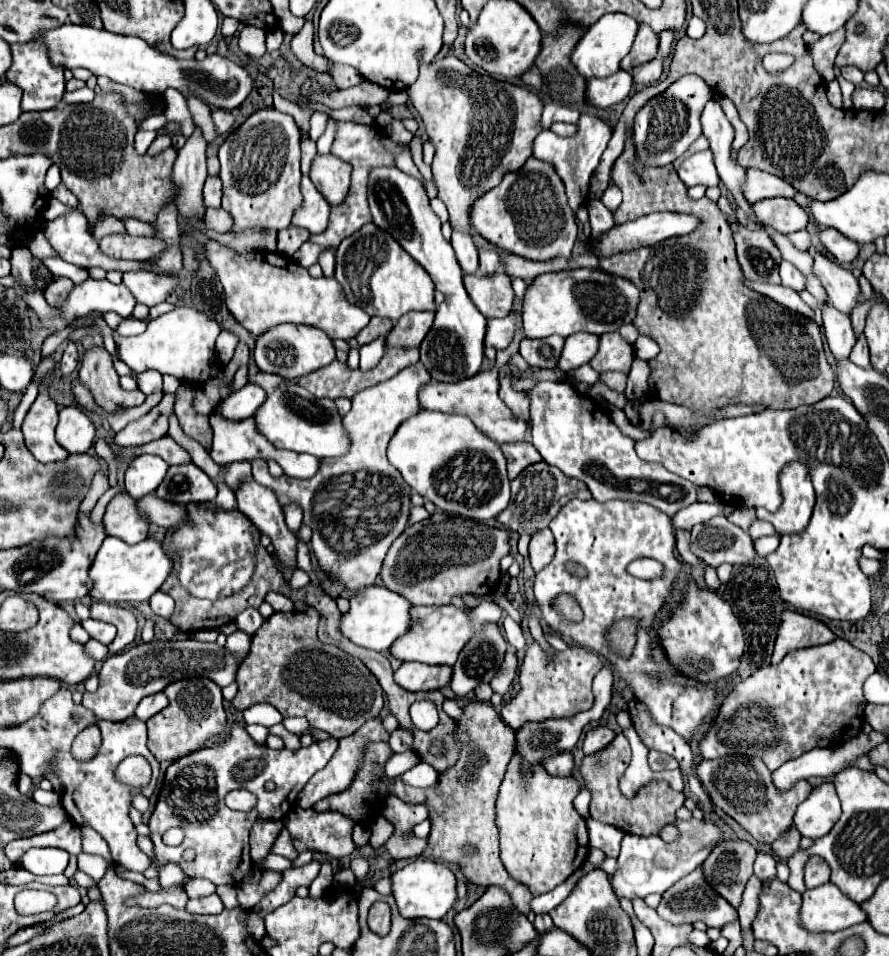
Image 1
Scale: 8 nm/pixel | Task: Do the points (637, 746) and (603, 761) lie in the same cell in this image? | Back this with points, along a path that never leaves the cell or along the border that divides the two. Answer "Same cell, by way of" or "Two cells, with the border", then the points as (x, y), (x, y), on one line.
Two cells, with the border (622, 733), (629, 741), (632, 758), (618, 785), (620, 791), (627, 798), (631, 799), (635, 796)

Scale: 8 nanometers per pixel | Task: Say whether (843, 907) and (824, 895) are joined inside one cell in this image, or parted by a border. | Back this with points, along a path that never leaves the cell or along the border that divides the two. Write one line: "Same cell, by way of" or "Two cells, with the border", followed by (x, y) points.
Same cell, by way of (833, 905)

